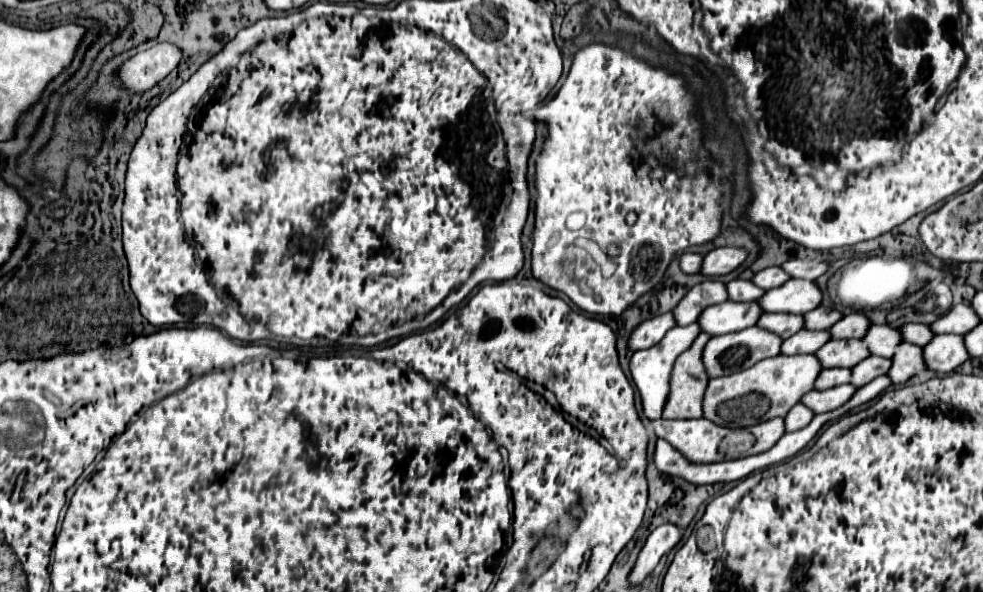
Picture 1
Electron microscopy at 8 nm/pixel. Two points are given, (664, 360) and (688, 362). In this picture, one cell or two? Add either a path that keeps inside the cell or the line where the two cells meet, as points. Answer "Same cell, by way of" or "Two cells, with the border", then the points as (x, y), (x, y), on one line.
Two cells, with the border (668, 400), (675, 363), (678, 361), (681, 353), (687, 352), (687, 349), (694, 345), (695, 339), (702, 332)

